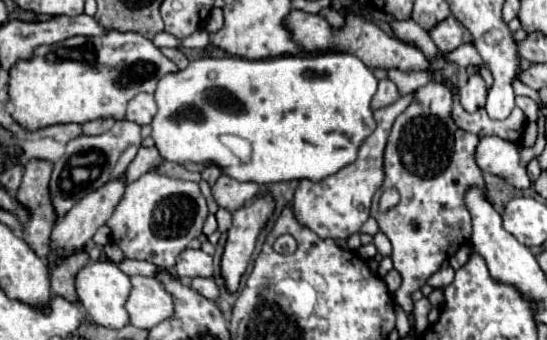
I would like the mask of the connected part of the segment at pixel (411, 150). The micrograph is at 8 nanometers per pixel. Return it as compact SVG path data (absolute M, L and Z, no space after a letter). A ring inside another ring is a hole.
M429 82L423 88L419 88L415 92L415 100L413 104L395 120L393 130L389 134L387 146L385 146L385 156L383 156L383 184L379 188L379 192L373 196L373 204L371 204L371 216L377 220L379 230L391 240L393 244L393 252L391 252L391 260L395 270L401 274L403 282L399 286L399 290L393 292L395 296L395 304L399 308L403 308L405 314L413 312L413 300L411 294L415 290L419 290L425 280L435 274L441 264L445 260L449 260L451 256L455 256L455 252L465 246L471 240L471 216L463 206L463 192L465 188L477 184L481 188L485 188L483 176L479 166L475 164L475 150L479 144L479 136L461 130L451 118L453 112L453 90L445 84L439 82ZM387 188L397 188L401 194L401 202L387 210L385 214L377 212L377 202L383 190ZM413 222L419 222L419 230L413 230Z

